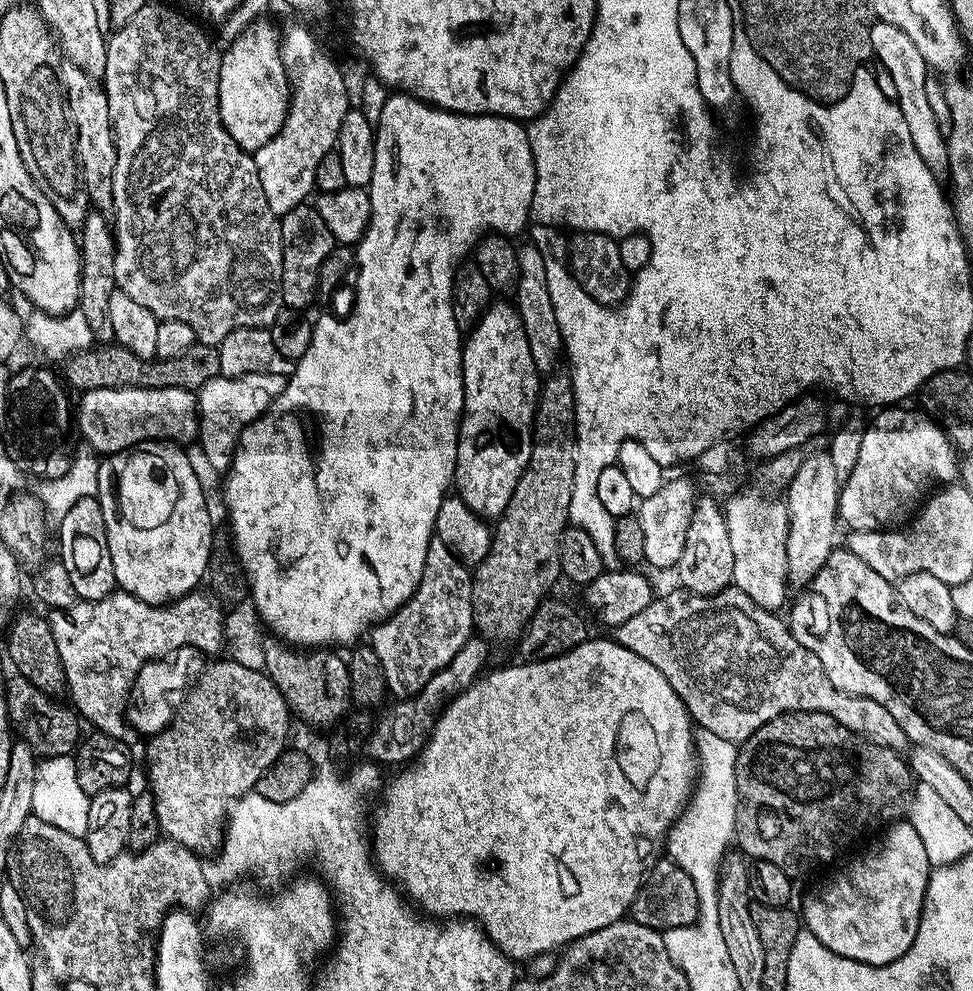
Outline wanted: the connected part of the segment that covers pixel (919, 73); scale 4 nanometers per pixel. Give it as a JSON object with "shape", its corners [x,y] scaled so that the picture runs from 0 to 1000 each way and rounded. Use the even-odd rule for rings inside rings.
{"shape":[[[900,22],[895,25],[896,51],[899,60],[904,60],[906,68],[913,72],[915,89],[919,94],[925,89],[920,100],[923,102],[927,115],[931,119],[931,127],[935,127],[935,139],[939,139],[939,151],[952,163],[956,173],[970,176],[974,173],[974,143],[972,137],[965,133],[965,125],[952,99],[951,86],[956,70],[945,54],[943,49],[935,38],[923,26]]]}

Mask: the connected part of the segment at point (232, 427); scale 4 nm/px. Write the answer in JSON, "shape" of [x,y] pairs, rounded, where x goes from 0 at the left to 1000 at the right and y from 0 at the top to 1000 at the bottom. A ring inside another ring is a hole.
{"shape":[[[287,374],[262,375],[252,379],[224,378],[214,383],[203,393],[203,448],[210,451],[210,456],[218,464],[233,465],[239,459],[240,453],[252,431],[272,419],[283,409],[284,404],[292,397],[293,380],[288,380]]]}

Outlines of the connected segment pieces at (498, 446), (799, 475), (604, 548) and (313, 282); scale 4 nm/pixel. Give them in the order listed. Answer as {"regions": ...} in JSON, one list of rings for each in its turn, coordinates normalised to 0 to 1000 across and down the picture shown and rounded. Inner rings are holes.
{"regions":[[[[529,306],[503,307],[502,314],[484,331],[485,336],[480,336],[476,344],[477,419],[473,425],[467,488],[492,521],[513,523],[545,466],[557,379],[545,357],[545,345],[541,345],[541,333]]],[[[850,454],[830,456],[824,470],[809,485],[808,508],[811,517],[810,589],[816,594],[834,590],[838,580],[849,568],[859,548],[859,529],[863,515],[865,487],[858,478],[856,463]]],[[[601,424],[592,430],[592,477],[590,478],[590,498],[586,503],[586,515],[584,516],[584,524],[589,530],[598,535],[602,535],[602,539],[606,539],[606,543],[610,543],[610,547],[615,551],[615,559],[619,559],[622,570],[629,571],[633,565],[633,533],[631,523],[627,519],[623,519],[623,511],[619,511],[619,507],[615,507],[615,498],[613,491],[615,490],[615,478],[619,478],[619,474],[623,474],[627,469],[634,467],[637,459],[637,452],[633,448],[623,450],[617,445],[617,440],[622,434],[627,433],[633,436],[632,426],[626,428],[617,428],[617,424]]],[[[313,204],[307,206],[302,212],[298,212],[290,219],[288,231],[292,237],[292,271],[290,272],[290,303],[293,308],[296,307],[297,312],[312,313],[312,310],[326,302],[326,287],[328,285],[328,272],[336,258],[339,257],[343,249],[341,236],[331,216],[327,216],[327,212],[320,205]]]]}

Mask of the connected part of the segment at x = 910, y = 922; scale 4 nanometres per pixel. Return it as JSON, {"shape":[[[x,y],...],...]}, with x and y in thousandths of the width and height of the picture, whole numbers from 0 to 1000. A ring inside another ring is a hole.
{"shape":[[[927,829],[917,839],[905,860],[876,872],[876,876],[872,876],[872,880],[867,880],[867,884],[863,884],[863,888],[859,888],[859,892],[855,892],[855,896],[851,896],[851,900],[830,916],[830,927],[826,930],[829,939],[836,940],[841,951],[857,959],[857,963],[898,975],[919,971],[931,963],[943,942],[948,902],[954,897],[955,880],[952,857],[947,856],[943,838],[935,829]]]}

